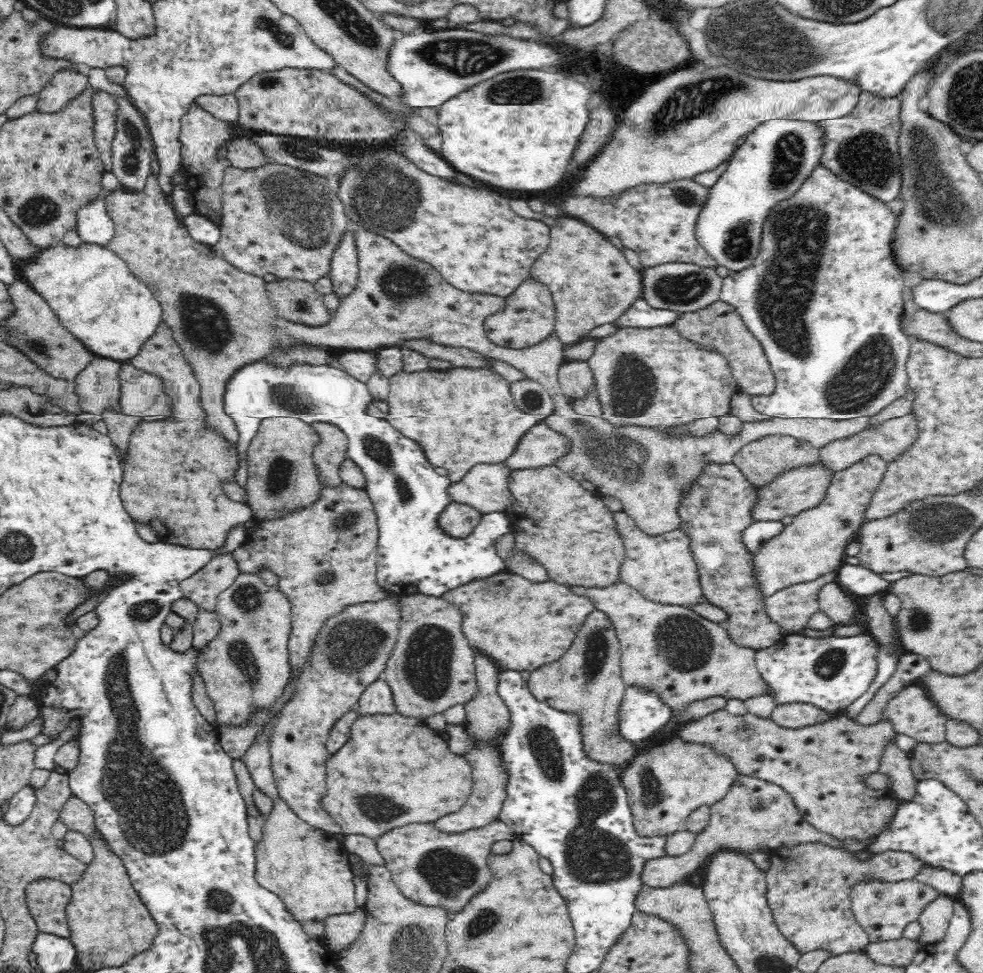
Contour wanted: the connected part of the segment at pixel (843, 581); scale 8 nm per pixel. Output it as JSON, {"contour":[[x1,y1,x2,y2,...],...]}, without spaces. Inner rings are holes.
{"contour":[[844,563,844,566,842,564,836,571,836,582,861,598,877,593,888,593,891,586,891,582,883,579,878,573,869,568,862,569,858,565]]}

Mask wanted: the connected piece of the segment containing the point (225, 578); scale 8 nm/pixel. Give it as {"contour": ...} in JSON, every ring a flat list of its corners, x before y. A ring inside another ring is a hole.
{"contour":[[232,553,214,555,200,570,180,582,183,597,199,608,214,610,218,595,224,592,239,575,240,569]]}

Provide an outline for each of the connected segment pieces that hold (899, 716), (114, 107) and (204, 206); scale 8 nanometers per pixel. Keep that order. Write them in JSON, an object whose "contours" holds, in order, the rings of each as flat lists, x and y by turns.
{"contours":[[[906,685,887,702,881,718,887,720,895,733,906,734,916,742,939,743,945,740,947,716,929,698,927,692,919,685]],[[94,91,92,107,94,107,94,114,92,114,94,115,94,140,105,172,111,172,111,164,113,163,111,146,112,140,116,136,118,103,110,93]],[[196,101,191,103,190,110,181,120,179,141,182,149,182,160,180,160,180,164,181,169,185,169,185,174,187,174,187,188,190,190,187,194,187,201,193,208,193,212,200,216,208,217,222,213,222,180,224,180,224,170,230,168,231,164,227,158,218,158,218,151,228,140,233,138,232,136,234,136,234,128,232,128,231,123,224,123,214,118,212,114,197,106]]]}

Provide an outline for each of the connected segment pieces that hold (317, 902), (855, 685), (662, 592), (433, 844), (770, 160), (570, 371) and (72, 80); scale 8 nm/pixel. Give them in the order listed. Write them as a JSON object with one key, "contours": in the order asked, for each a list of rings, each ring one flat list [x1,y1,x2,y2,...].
{"contours":[[[276,718,266,722,256,742,242,758,256,791,263,792,273,802,272,812,264,818,262,825,262,842,256,843,254,850,254,877,260,886,274,892,283,901,286,911,300,923,306,934,321,939,326,934,323,923,326,916,350,914,359,908,352,875,354,865,338,836,308,826,277,794,269,751,274,722]],[[868,634,846,638,785,635,776,644,755,651,757,669,775,694,777,704,803,702,831,713,842,713,866,692,878,670,879,644]],[[623,510,613,512,613,519,625,555,619,568,621,581,635,588,642,596,652,602,671,604,672,606,690,607,692,604,706,602,700,587,700,573,690,550,690,537,682,530,650,536,637,527,634,519]],[[500,819,472,831,446,834,434,823,412,823,394,828,375,840,384,858,384,866,408,901,424,907,440,907,451,914,460,913,493,879,487,864,492,846,499,841,514,842,518,838]],[[770,119,748,133,742,145,733,148,726,172,709,188,695,224,697,242,720,266,731,272,752,266,760,250,764,222,772,208,792,198,812,170,821,165,824,129,820,123]],[[587,362,564,363,558,372,560,391,570,402,586,397,595,389,595,379]],[[62,69,37,93,37,110,50,114,60,112,86,88,89,88,87,76,74,69]]]}

